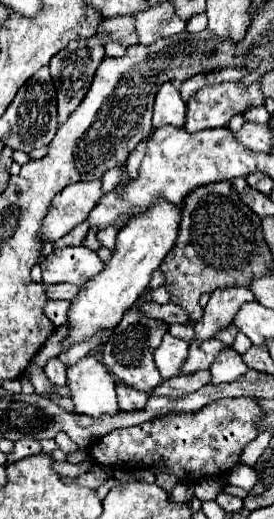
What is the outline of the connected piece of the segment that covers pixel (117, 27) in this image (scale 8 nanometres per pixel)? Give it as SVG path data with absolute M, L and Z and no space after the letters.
M118 16L118 18L106 18L100 22L100 28L96 30L96 36L104 40L106 36L114 42L120 42L124 46L138 44L138 36L134 32L134 18L132 16Z

